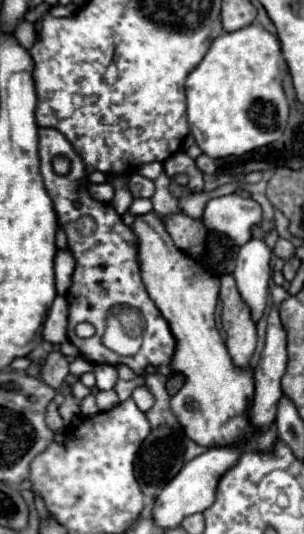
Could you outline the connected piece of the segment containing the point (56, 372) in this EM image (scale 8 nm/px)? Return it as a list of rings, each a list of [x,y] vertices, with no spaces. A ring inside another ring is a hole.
[[[53,351],[49,353],[49,357],[45,359],[45,365],[43,365],[43,381],[47,385],[51,385],[57,395],[61,397],[61,383],[63,379],[69,375],[69,361],[63,353],[59,351]]]

